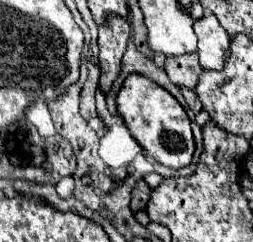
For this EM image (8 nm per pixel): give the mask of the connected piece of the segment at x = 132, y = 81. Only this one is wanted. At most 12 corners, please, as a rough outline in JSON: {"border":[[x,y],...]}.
{"border":[[130,73],[116,95],[132,137],[166,167],[192,161],[184,107]]}

